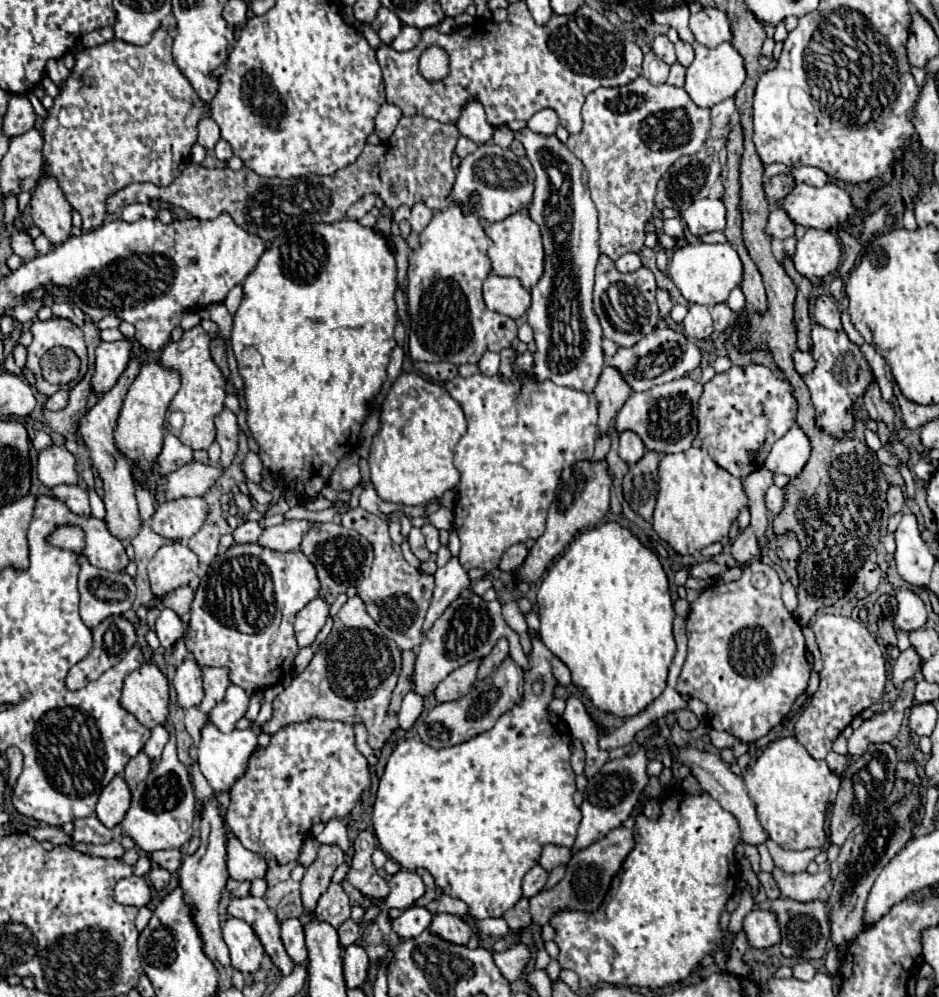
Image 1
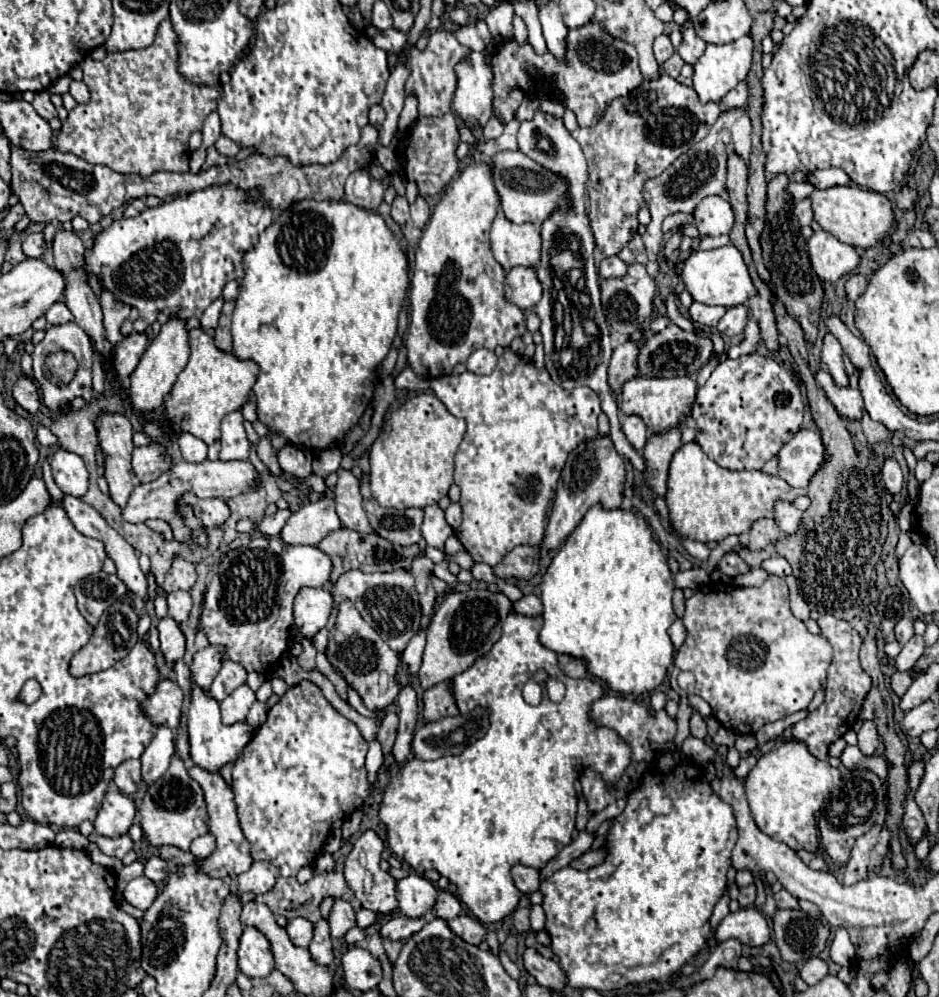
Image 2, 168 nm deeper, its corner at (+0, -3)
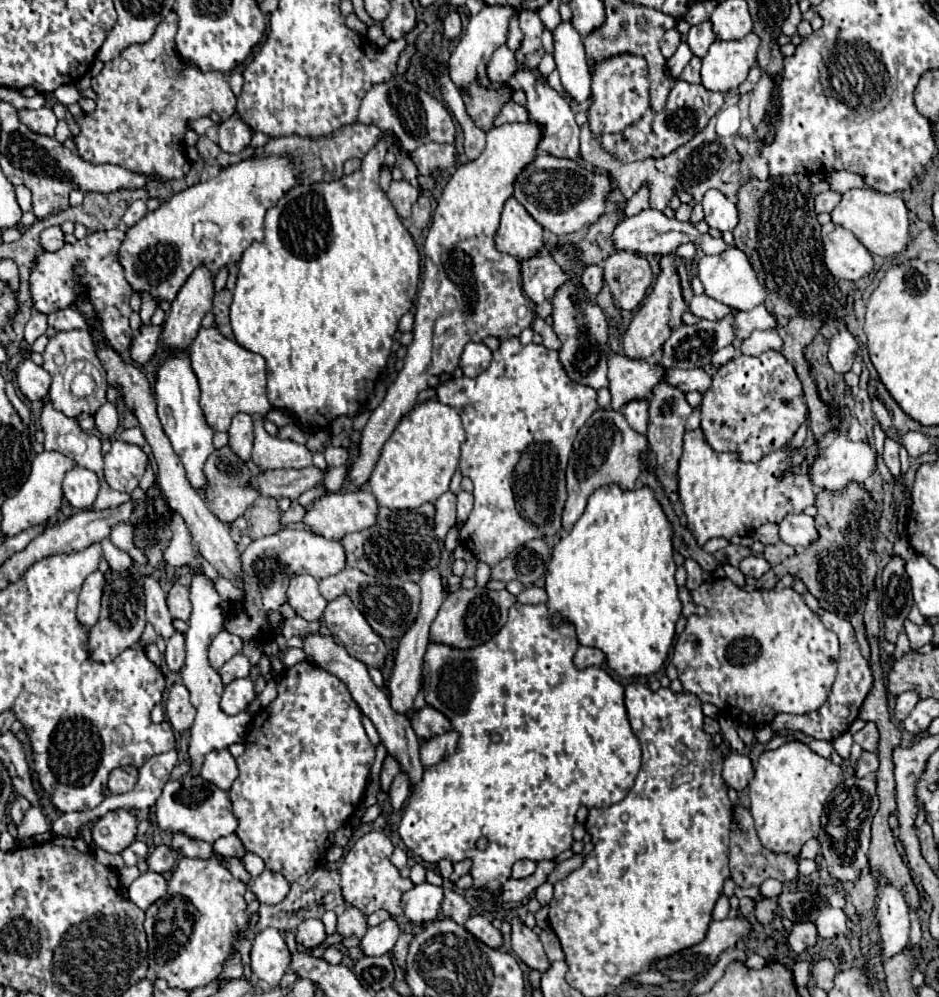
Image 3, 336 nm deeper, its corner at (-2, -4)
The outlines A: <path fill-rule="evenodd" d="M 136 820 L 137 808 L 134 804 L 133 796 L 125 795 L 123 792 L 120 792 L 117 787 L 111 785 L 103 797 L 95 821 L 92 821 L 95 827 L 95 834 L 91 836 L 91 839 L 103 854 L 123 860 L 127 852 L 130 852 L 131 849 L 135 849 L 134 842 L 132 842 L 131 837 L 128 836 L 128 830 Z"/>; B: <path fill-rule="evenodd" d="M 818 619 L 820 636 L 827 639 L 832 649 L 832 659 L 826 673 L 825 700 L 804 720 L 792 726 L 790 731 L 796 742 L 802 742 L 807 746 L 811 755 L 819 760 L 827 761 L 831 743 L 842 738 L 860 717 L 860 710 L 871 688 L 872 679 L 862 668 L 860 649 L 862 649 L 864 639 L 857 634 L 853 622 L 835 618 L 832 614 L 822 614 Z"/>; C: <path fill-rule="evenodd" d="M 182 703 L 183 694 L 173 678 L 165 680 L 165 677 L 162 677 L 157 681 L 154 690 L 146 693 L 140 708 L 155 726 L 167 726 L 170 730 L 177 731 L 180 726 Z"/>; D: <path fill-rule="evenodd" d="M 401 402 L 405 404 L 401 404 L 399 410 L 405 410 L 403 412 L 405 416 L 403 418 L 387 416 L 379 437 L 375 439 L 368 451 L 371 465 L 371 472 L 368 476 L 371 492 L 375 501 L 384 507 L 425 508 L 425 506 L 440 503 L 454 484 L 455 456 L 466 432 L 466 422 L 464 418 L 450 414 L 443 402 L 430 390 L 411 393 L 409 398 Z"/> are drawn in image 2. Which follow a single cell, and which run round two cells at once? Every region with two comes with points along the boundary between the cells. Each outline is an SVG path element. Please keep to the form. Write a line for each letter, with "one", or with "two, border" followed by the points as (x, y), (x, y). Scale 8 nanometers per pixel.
A: two, border (95, 834), (109, 837), (122, 833), (127, 834)
B: one
C: one
D: one

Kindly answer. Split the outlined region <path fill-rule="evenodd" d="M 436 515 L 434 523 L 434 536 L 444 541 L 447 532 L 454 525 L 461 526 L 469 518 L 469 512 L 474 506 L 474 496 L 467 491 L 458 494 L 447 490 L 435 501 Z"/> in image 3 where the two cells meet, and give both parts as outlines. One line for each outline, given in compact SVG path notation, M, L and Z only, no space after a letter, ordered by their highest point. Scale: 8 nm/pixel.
M447 490L435 501L436 515L434 523L434 536L444 541L450 528L456 525L457 494Z
M460 491L457 494L456 502L456 525L461 526L462 523L469 518L469 512L474 506L474 496L467 491Z

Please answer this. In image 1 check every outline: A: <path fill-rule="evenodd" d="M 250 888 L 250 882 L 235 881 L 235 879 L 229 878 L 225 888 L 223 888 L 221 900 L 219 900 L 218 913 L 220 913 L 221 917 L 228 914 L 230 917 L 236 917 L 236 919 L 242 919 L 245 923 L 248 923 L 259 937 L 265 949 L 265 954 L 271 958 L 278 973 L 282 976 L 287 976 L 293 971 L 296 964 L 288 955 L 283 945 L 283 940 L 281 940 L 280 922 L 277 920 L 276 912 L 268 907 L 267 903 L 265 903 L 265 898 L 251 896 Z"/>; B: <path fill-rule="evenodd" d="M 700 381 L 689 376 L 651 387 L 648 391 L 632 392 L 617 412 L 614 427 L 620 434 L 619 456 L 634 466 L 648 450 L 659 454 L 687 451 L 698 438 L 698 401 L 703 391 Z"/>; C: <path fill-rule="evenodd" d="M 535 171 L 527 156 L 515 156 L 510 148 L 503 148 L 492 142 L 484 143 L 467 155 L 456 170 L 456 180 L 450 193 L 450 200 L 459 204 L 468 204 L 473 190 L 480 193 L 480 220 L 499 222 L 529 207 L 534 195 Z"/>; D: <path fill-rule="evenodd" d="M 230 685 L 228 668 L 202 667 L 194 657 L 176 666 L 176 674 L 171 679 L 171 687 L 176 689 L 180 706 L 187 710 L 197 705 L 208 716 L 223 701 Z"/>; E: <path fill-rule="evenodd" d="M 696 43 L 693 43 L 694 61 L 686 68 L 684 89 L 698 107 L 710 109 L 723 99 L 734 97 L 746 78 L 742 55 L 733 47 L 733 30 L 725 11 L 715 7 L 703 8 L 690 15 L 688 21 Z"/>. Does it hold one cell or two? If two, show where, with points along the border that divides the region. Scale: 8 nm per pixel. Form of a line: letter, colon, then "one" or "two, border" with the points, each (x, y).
A: two, border (249, 895), (234, 897), (227, 904), (226, 911), (228, 913)
B: two, border (620, 434), (625, 429), (633, 430), (642, 440), (647, 450)
C: one
D: two, border (202, 667), (204, 695), (199, 705)
E: two, border (696, 42), (698, 41), (708, 47), (716, 46), (721, 42), (731, 42)

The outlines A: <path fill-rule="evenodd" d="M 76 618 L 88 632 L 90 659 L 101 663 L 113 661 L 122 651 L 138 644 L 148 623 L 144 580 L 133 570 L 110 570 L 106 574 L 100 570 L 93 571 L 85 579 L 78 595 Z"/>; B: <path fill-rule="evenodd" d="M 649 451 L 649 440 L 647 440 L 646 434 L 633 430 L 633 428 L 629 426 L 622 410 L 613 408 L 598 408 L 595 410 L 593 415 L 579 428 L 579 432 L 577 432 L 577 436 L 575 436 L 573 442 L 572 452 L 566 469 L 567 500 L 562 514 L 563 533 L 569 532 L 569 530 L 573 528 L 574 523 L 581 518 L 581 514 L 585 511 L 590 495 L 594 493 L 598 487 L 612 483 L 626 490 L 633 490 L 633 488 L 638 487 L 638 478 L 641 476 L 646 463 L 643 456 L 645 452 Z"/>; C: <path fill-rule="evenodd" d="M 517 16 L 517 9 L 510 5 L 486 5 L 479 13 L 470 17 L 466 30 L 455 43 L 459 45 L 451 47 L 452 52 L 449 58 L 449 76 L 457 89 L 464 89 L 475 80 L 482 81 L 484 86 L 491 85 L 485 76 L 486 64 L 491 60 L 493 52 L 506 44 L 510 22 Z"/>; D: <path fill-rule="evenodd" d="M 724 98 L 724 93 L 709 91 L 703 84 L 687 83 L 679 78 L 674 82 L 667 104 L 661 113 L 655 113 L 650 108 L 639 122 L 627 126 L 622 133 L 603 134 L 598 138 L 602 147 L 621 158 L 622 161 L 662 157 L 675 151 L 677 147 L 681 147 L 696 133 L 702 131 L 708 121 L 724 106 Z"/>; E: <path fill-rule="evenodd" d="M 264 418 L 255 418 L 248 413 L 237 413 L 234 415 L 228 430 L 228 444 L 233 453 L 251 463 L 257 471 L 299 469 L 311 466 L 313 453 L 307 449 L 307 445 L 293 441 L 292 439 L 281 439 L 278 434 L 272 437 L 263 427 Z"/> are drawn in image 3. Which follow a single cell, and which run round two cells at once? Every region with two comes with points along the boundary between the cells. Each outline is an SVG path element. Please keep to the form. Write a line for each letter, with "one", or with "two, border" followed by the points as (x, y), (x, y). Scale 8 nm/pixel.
A: two, border (105, 574), (105, 585), (101, 592), (99, 614), (97, 620), (87, 630)
B: one
C: one
D: one
E: two, border (255, 418), (253, 420), (251, 462)

